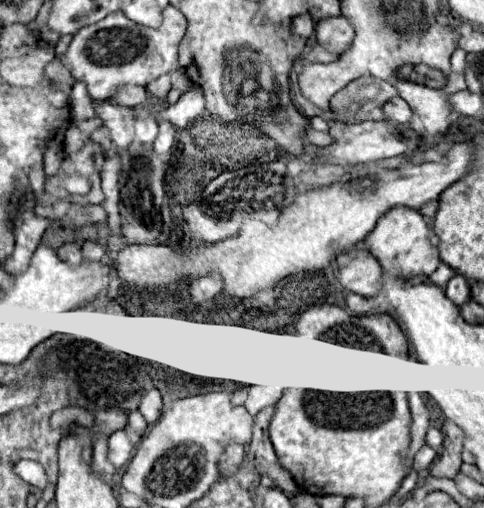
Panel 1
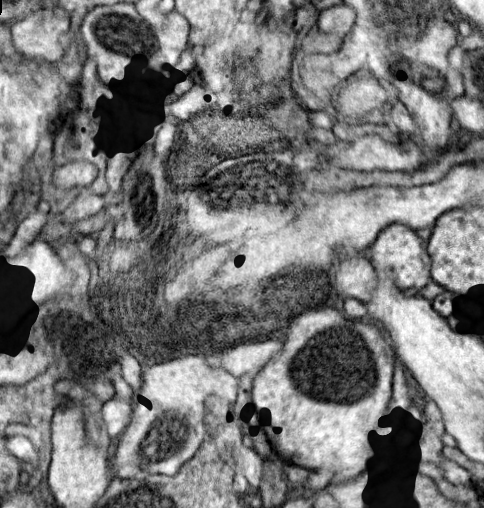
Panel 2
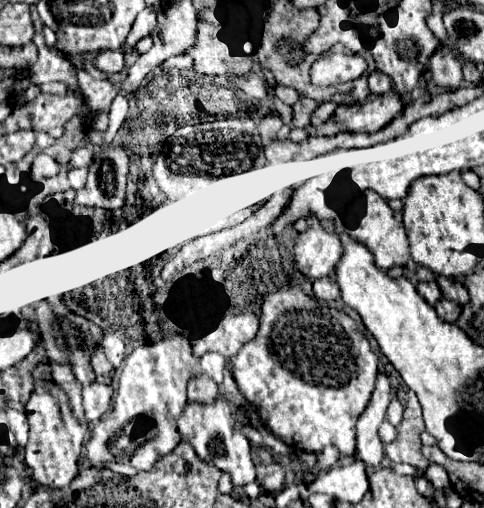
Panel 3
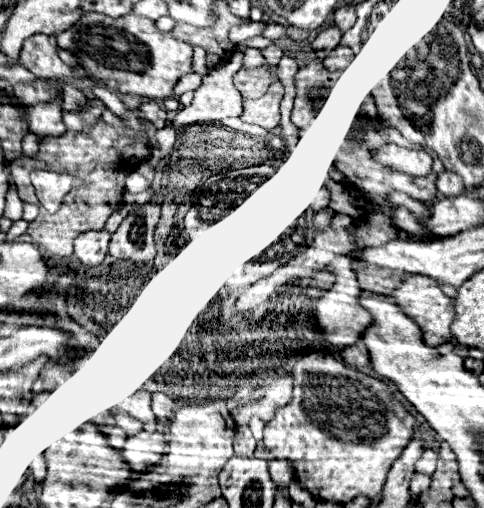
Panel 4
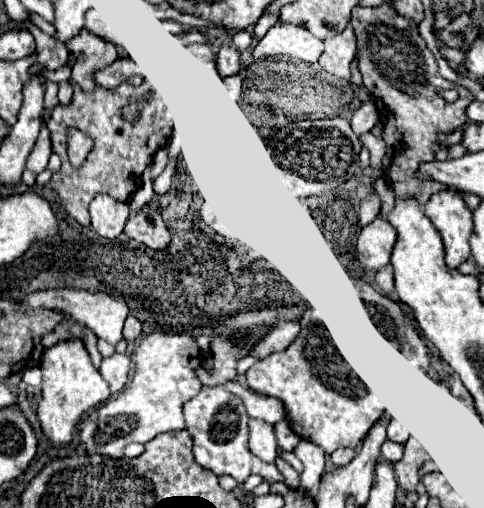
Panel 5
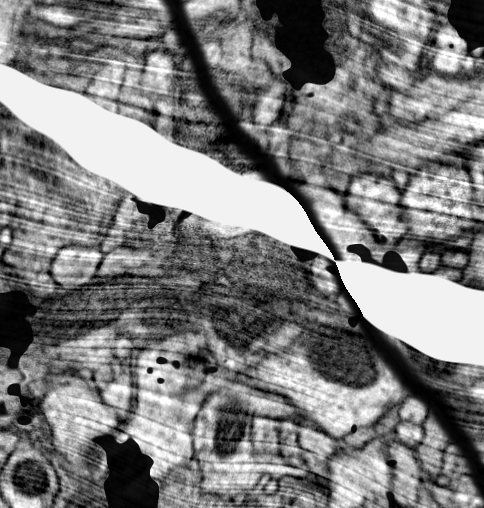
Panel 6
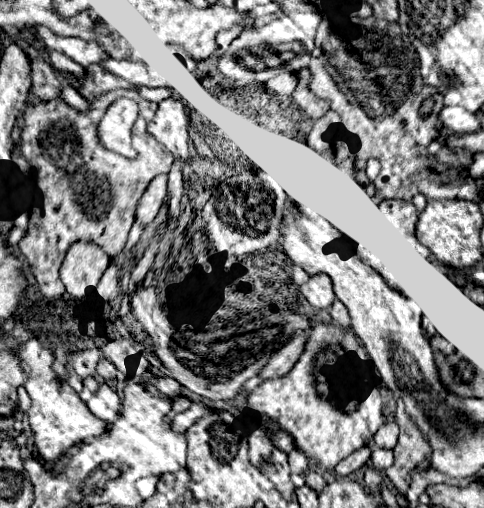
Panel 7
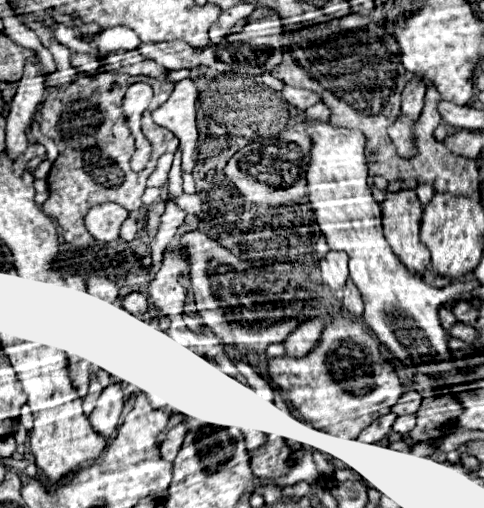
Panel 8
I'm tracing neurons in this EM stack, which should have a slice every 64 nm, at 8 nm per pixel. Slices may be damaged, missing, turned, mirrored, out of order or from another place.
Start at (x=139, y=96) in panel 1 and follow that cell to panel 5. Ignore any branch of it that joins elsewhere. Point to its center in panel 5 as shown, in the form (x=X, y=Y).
(x=229, y=58)

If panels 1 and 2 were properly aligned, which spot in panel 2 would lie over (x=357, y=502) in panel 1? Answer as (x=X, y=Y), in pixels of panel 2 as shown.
(x=320, y=478)

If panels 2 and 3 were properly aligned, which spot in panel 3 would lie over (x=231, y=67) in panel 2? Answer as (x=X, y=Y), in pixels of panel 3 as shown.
(x=194, y=30)

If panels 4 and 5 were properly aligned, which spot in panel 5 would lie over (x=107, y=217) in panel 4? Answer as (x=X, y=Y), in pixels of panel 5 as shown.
(x=123, y=188)

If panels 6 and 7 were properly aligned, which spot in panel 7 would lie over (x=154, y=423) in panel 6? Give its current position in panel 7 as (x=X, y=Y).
(x=142, y=432)

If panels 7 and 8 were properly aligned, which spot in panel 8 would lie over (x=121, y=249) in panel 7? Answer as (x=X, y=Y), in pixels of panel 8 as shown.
(x=141, y=202)

